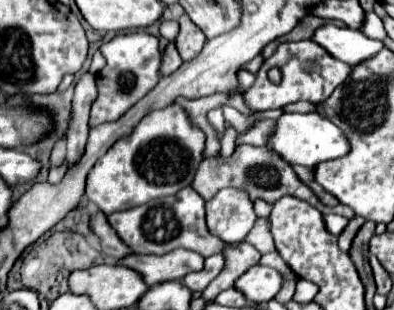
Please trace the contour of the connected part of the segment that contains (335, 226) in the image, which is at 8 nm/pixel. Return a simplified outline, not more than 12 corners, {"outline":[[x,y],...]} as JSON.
{"outline":[[325,215],[327,231],[339,235],[347,225],[341,215]]}

